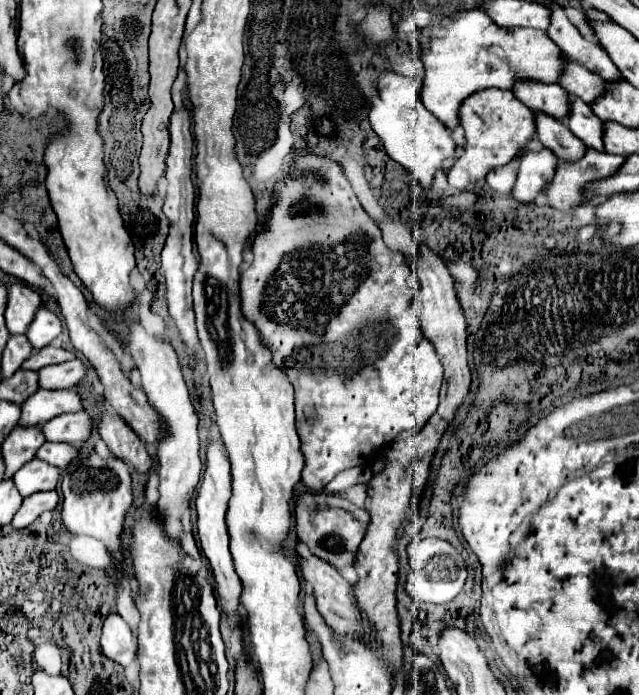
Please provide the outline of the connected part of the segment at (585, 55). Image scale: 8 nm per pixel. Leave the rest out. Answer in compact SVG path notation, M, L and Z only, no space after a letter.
M553 7L551 27L549 27L547 35L553 39L553 43L557 43L561 47L561 51L565 51L569 55L571 61L581 63L589 71L601 75L605 81L615 83L617 79L621 79L621 73L617 71L615 63L611 63L609 55L605 55L605 51L599 49L597 45L585 41L581 37L579 29L573 27L569 23L569 19L565 17L565 13L557 7Z

